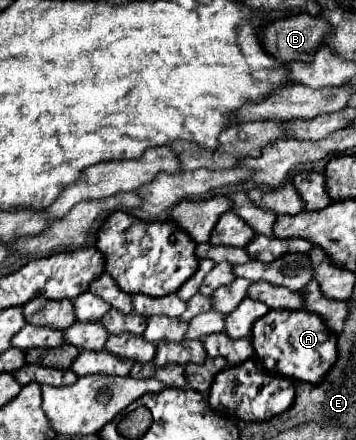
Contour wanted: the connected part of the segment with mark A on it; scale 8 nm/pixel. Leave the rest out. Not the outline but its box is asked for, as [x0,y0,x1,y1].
[251,310,337,384]

